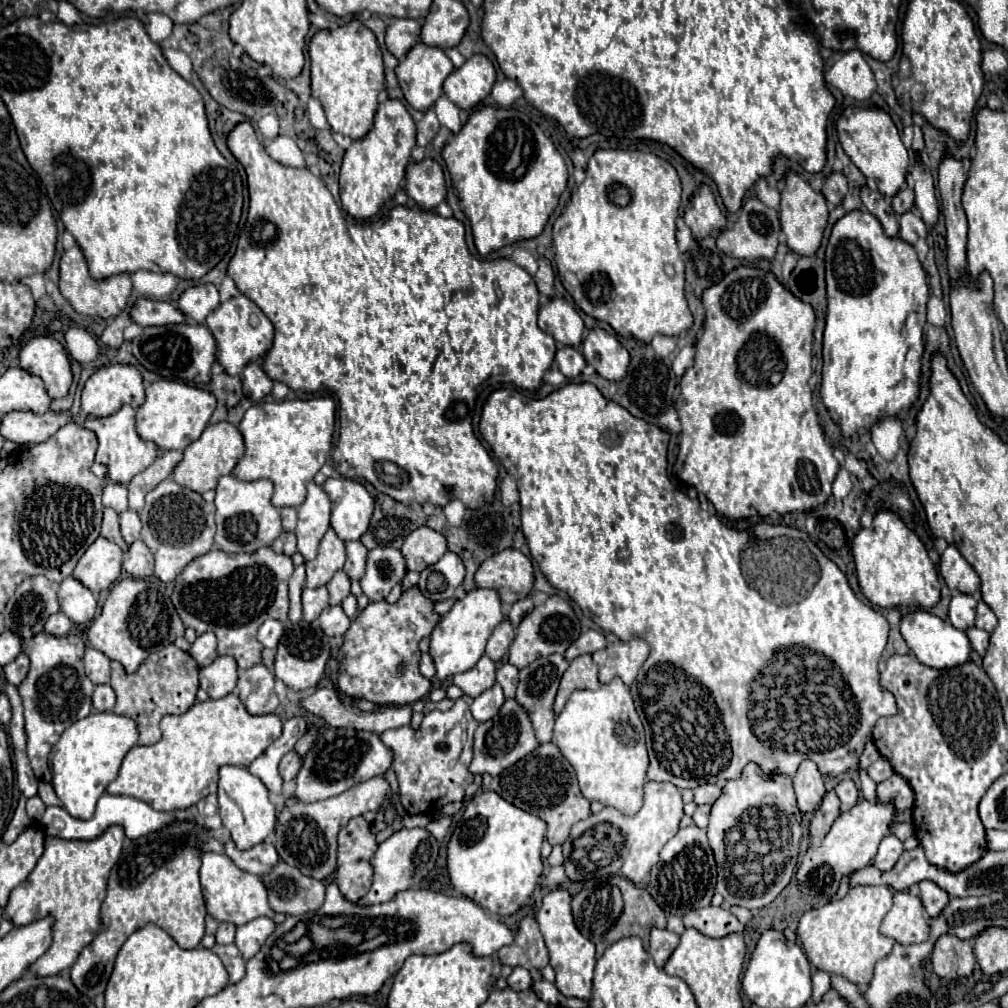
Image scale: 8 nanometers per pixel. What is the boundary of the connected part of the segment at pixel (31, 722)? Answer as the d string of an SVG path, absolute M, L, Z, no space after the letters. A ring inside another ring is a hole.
M38 633L30 639L24 653L30 659L30 671L18 685L18 691L24 701L26 755L30 759L34 775L40 781L50 781L52 773L48 769L48 755L52 751L52 745L56 745L64 729L72 725L78 715L90 715L90 697L94 691L94 683L84 673L84 643L76 635L52 637L48 633Z

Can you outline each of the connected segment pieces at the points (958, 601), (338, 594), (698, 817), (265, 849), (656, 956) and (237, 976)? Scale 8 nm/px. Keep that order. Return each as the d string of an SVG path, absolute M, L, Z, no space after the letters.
M964 593L954 595L950 601L948 619L960 631L970 629L976 621L976 599L974 599L974 595L964 595Z
M338 571L326 587L330 593L330 605L340 605L342 599L350 595L350 581L348 581L348 575L344 571Z
M700 805L700 807L696 807L692 819L694 819L694 823L696 823L700 829L706 829L706 825L708 825L708 813L710 813L710 805Z
M230 837L224 839L224 851L242 871L248 871L254 875L268 873L268 869L272 869L272 865L276 865L276 861L280 859L272 843L264 843L264 845L256 845L256 849L240 851L230 841Z
M652 929L652 937L650 937L650 955L656 961L656 965L662 969L664 963L668 961L668 957L674 953L674 949L678 947L680 937L672 931L666 929Z
M214 945L212 951L222 959L228 975L230 975L230 983L236 983L244 977L244 965L246 961L240 957L240 951L236 949L236 945Z

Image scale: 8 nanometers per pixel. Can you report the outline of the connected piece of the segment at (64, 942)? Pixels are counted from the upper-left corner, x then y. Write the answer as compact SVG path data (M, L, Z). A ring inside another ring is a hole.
M108 829L108 833L96 841L60 841L58 837L46 841L44 853L34 871L22 885L12 889L8 905L4 907L4 917L10 919L16 927L34 923L44 917L54 919L52 945L46 955L28 967L28 973L36 977L62 973L74 965L80 951L100 931L100 905L106 897L110 869L120 857L122 841L124 833L120 833L120 829Z

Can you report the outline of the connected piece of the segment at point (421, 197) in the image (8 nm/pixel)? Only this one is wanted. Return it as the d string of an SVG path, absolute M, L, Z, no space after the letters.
M426 157L422 163L410 163L406 171L406 193L418 203L418 207L432 211L446 201L446 185L442 167Z

